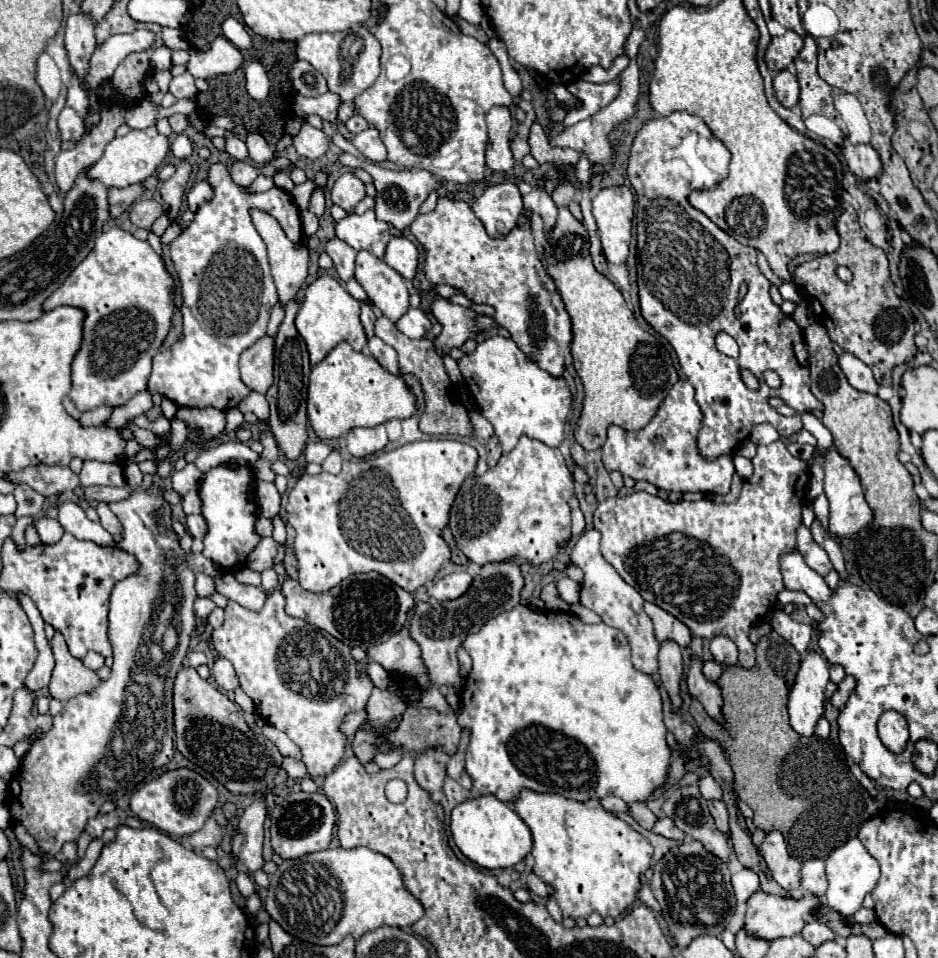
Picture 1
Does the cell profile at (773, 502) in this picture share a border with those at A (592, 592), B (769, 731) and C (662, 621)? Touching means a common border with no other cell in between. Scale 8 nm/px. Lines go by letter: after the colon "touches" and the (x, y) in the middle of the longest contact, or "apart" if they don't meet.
A: touches (615, 569)
B: touches (755, 660)
C: touches (671, 615)

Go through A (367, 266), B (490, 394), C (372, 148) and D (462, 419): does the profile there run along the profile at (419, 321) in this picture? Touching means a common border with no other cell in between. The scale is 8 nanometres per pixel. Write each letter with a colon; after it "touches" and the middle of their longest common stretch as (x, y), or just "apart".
A: touches (403, 314)
B: apart
C: apart
D: touches (405, 334)

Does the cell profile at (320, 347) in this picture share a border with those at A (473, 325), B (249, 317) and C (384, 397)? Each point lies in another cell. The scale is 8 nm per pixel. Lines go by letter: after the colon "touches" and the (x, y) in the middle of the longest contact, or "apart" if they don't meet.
A: apart
B: apart
C: touches (335, 346)

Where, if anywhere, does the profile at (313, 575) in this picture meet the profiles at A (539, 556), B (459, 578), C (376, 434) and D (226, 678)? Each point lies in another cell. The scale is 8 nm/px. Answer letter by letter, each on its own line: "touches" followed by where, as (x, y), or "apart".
A: touches (455, 497)
B: touches (431, 582)
C: touches (356, 459)
D: apart

